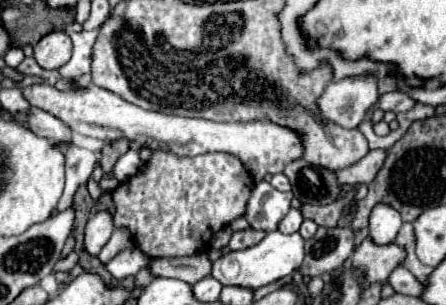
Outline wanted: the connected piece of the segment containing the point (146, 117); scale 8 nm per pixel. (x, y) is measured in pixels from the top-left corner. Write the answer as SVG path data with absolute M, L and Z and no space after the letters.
M38 82L32 86L22 88L24 98L40 110L46 110L66 122L72 130L72 142L66 148L66 188L58 202L58 210L66 210L72 206L76 190L86 184L90 178L94 166L96 166L96 154L90 149L100 149L106 141L128 138L132 142L142 142L148 148L156 150L172 150L180 156L198 156L208 152L228 152L238 156L246 170L252 174L256 182L260 182L268 172L278 174L282 172L290 162L302 156L300 136L292 134L292 130L284 130L284 126L276 126L272 122L232 122L232 124L220 124L212 120L200 120L200 118L182 118L172 114L160 114L150 112L144 108L138 108L118 94L112 94L104 88L98 88L94 84L86 88L72 88L72 90L58 90L50 84Z

